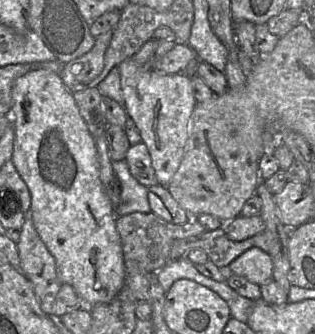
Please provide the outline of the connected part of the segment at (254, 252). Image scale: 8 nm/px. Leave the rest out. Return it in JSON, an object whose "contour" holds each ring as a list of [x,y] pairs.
{"contour":[[[251,247],[229,265],[232,274],[242,276],[258,285],[270,281],[273,275],[273,259],[262,249]]]}

